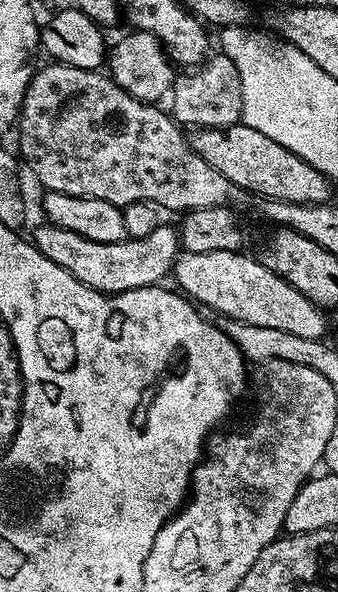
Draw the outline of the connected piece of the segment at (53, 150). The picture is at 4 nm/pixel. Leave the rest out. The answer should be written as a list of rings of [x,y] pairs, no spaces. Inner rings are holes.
[[[47,63],[44,69],[36,68],[31,75],[31,82],[23,96],[23,107],[19,111],[19,119],[17,122],[17,133],[19,129],[19,149],[18,156],[25,164],[31,168],[31,173],[44,186],[44,190],[53,193],[64,193],[65,195],[77,195],[78,197],[92,197],[93,199],[105,199],[105,203],[113,203],[114,205],[124,207],[138,201],[150,202],[160,210],[179,209],[178,211],[190,211],[193,209],[204,209],[205,207],[217,207],[218,205],[226,205],[232,210],[247,209],[253,200],[252,194],[242,187],[230,182],[225,175],[221,175],[220,171],[214,169],[209,163],[194,152],[188,145],[188,138],[183,135],[184,130],[173,120],[172,114],[159,110],[160,106],[155,103],[146,101],[138,101],[133,95],[129,95],[129,91],[125,91],[116,81],[111,80],[106,72],[96,71],[94,69],[82,69],[81,67],[73,67],[62,63]]]

